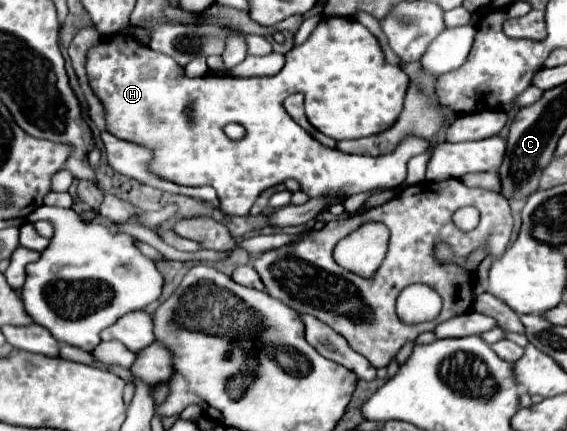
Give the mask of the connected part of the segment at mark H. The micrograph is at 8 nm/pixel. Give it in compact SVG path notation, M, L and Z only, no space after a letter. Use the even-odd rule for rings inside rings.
M326 16L302 46L296 46L286 54L286 64L276 76L186 78L184 68L178 66L166 54L154 52L148 46L140 46L140 42L134 42L128 36L122 38L118 34L106 38L88 52L86 70L92 90L104 104L110 134L154 150L152 172L156 172L158 176L184 186L214 186L220 198L220 210L224 214L246 216L256 198L266 188L282 184L288 178L296 178L302 184L302 192L306 192L310 198L352 196L378 188L398 188L404 184L404 168L408 160L416 154L428 152L432 148L430 140L424 140L420 136L408 136L400 142L400 146L396 146L392 154L384 154L380 158L344 154L336 148L326 148L324 144L316 142L316 138L312 138L302 126L298 126L282 106L286 96L290 96L292 92L302 92L306 116L310 124L322 134L334 140L354 140L380 134L388 130L392 122L396 122L404 104L404 94L408 90L408 76L404 74L404 70L384 62L386 60L380 50L380 44L366 26L362 26L354 18ZM228 122L238 122L246 128L246 136L240 142L234 142L224 134L222 128Z

